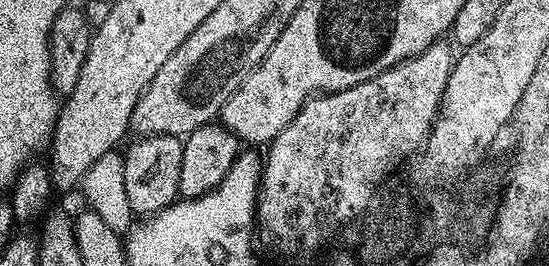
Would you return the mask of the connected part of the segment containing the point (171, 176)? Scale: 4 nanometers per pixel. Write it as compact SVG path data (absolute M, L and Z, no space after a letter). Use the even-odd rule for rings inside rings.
M152 134L138 139L123 154L125 196L130 213L135 216L160 214L180 197L181 152L183 138L174 134Z

